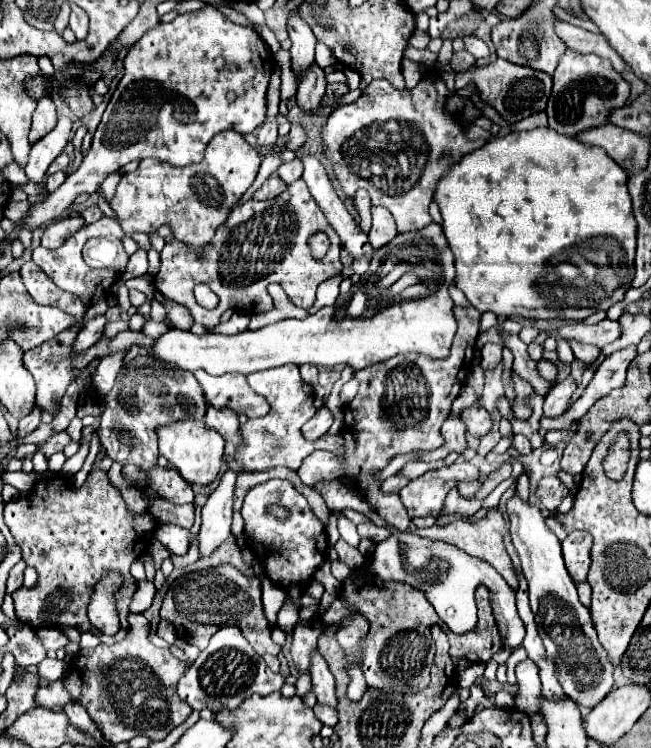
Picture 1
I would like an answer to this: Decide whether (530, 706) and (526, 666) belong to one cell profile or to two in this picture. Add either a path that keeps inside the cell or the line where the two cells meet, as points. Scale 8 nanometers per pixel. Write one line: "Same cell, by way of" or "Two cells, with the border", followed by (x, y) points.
Same cell, by way of (529, 686)

